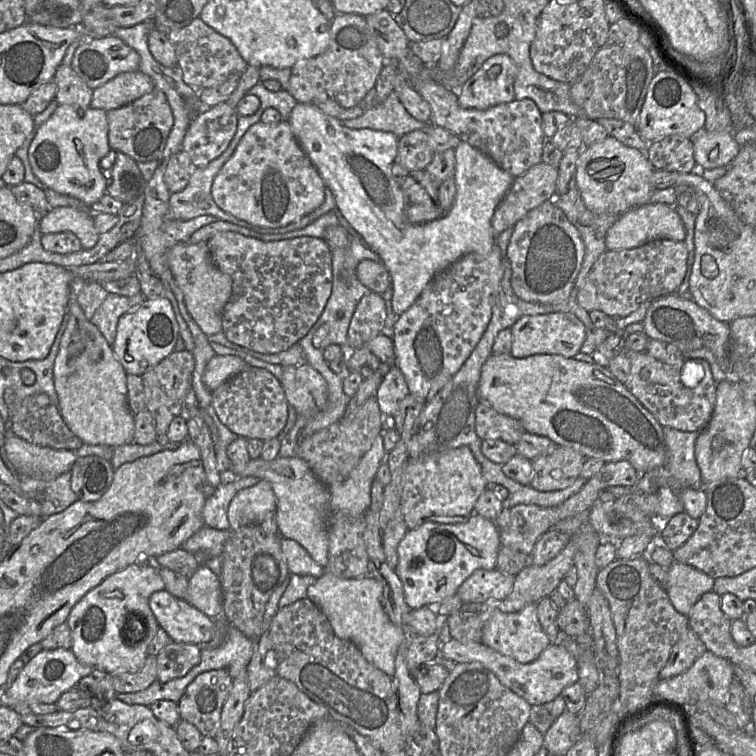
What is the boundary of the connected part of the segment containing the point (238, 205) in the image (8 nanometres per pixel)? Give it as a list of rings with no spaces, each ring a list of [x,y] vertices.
[[[281,120],[279,123],[276,124],[264,124],[261,121],[259,121],[258,123],[252,125],[246,131],[246,133],[239,141],[233,155],[227,160],[227,162],[224,164],[222,169],[215,177],[211,188],[211,194],[214,202],[221,210],[233,215],[234,217],[240,220],[244,220],[250,224],[259,227],[280,228],[287,226],[288,224],[296,220],[299,220],[303,216],[313,212],[318,207],[320,207],[325,200],[325,188],[326,186],[323,179],[321,178],[318,171],[313,166],[307,155],[304,153],[302,148],[299,146],[297,140],[295,139],[291,131],[288,122]]]

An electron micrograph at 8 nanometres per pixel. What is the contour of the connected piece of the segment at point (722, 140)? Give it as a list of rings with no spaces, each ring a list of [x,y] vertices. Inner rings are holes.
[[[704,128],[689,138],[693,142],[694,159],[704,169],[728,165],[738,155],[741,146],[733,132],[708,132]]]

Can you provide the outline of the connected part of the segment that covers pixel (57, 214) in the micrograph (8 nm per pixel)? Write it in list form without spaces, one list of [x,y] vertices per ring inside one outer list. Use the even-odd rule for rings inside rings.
[[[71,207],[51,208],[39,219],[42,234],[72,232],[79,239],[83,249],[93,248],[99,240],[94,214],[78,211]]]

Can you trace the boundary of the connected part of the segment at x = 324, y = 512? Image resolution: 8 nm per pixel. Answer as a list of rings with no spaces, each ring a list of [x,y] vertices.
[[[379,434],[349,476],[343,482],[330,486],[322,483],[307,462],[300,457],[277,456],[272,461],[265,461],[259,457],[250,459],[244,468],[231,465],[231,470],[238,477],[253,476],[268,481],[272,485],[277,500],[278,533],[283,538],[298,542],[316,563],[325,568],[328,563],[329,515],[332,512],[342,512],[353,518],[363,518],[371,503],[371,485],[385,456],[383,436]]]

